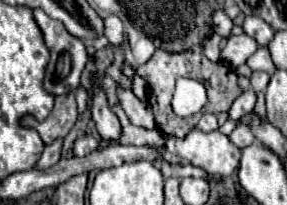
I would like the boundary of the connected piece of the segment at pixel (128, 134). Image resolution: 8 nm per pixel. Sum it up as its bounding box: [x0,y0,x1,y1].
[111,105,167,147]

